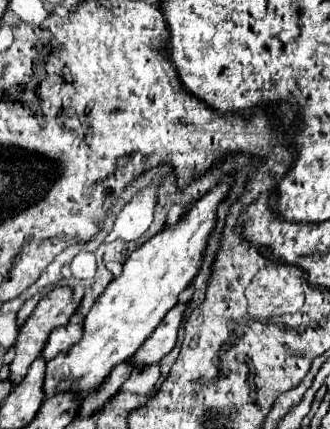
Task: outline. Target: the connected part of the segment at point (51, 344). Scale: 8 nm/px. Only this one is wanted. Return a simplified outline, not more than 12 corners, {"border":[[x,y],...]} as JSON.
{"border":[[69,323],[51,333],[43,357],[49,361],[83,337],[83,325]]}

